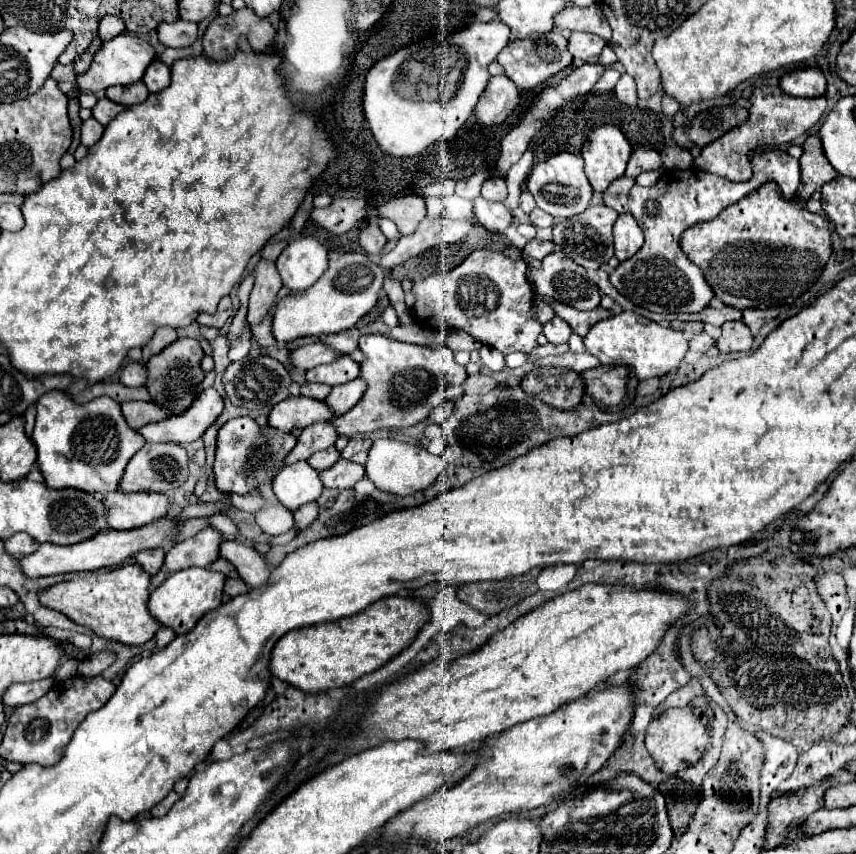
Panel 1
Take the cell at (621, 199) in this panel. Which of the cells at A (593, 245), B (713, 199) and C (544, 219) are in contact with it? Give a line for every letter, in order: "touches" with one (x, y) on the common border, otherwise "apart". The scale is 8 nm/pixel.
A: touches (611, 208)
B: touches (628, 197)
C: apart

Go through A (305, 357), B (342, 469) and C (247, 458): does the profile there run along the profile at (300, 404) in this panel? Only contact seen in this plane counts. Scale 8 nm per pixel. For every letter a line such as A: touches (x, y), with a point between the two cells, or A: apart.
A: apart
B: apart
C: touches (279, 429)

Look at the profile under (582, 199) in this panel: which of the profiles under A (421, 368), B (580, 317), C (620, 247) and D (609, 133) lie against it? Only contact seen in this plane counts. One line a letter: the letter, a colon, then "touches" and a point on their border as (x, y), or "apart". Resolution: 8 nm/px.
A: apart
B: apart
C: apart
D: touches (585, 172)

